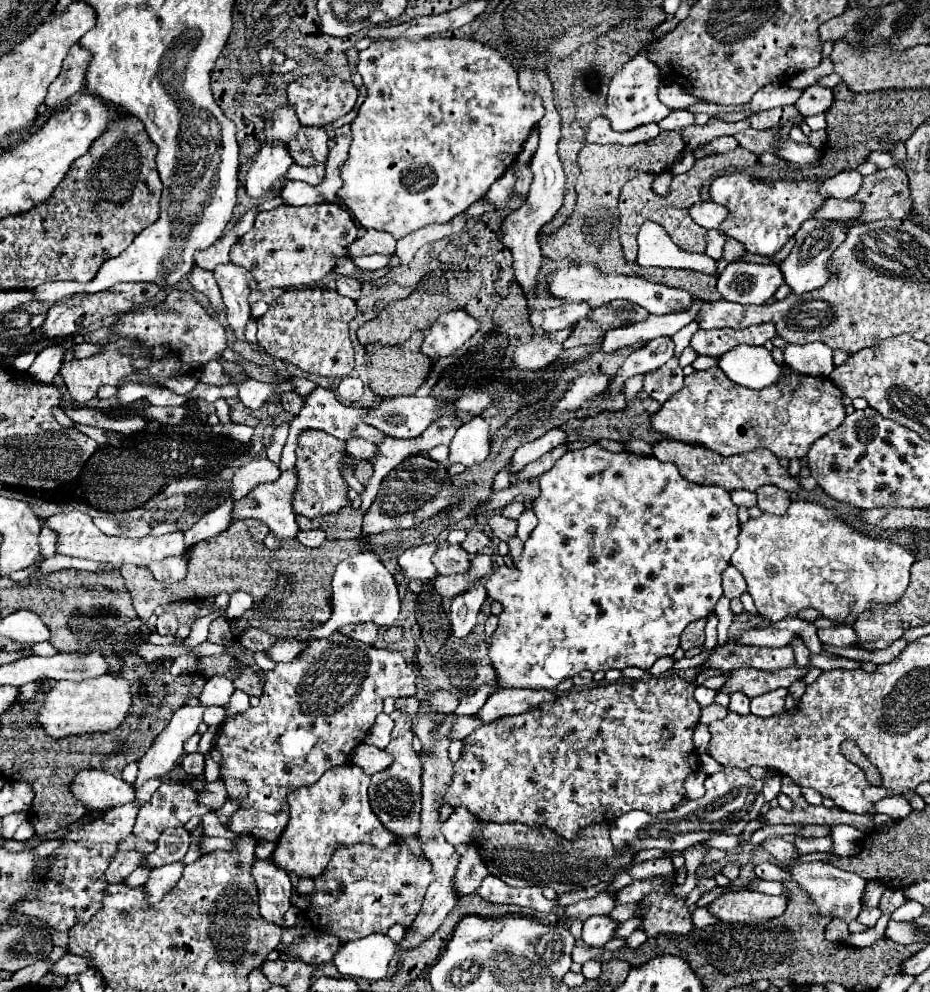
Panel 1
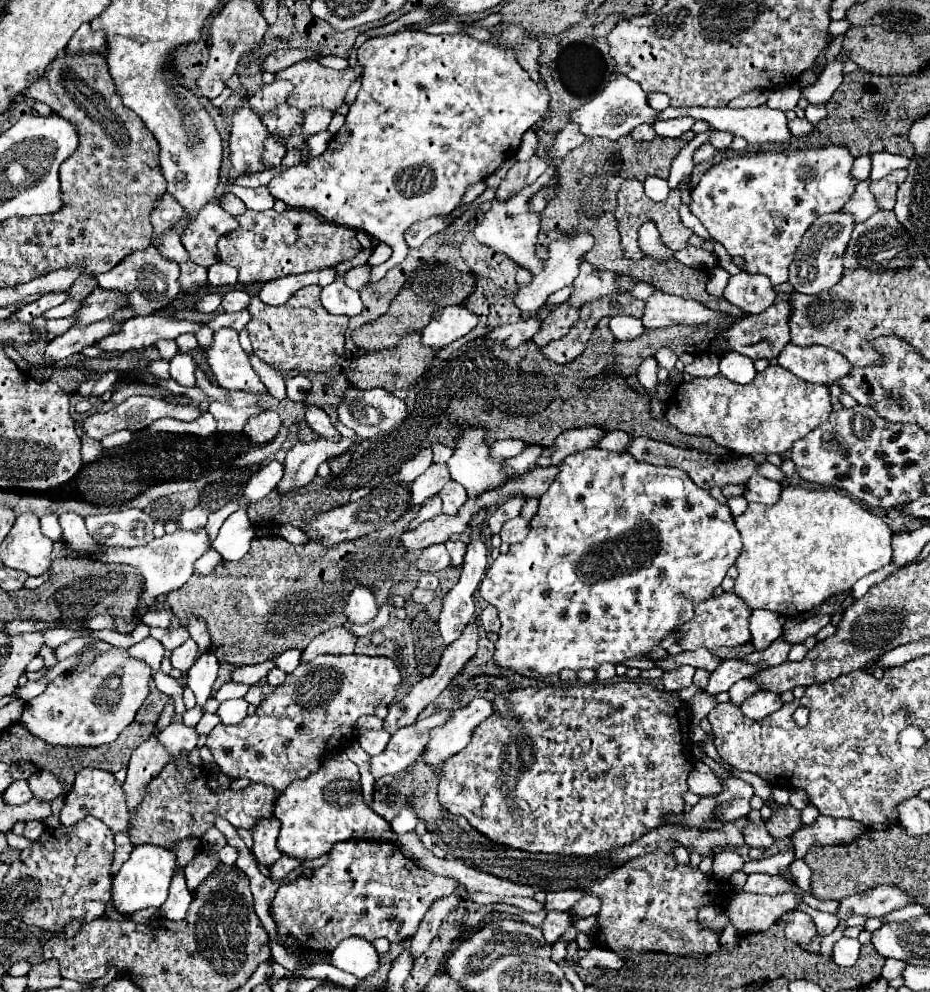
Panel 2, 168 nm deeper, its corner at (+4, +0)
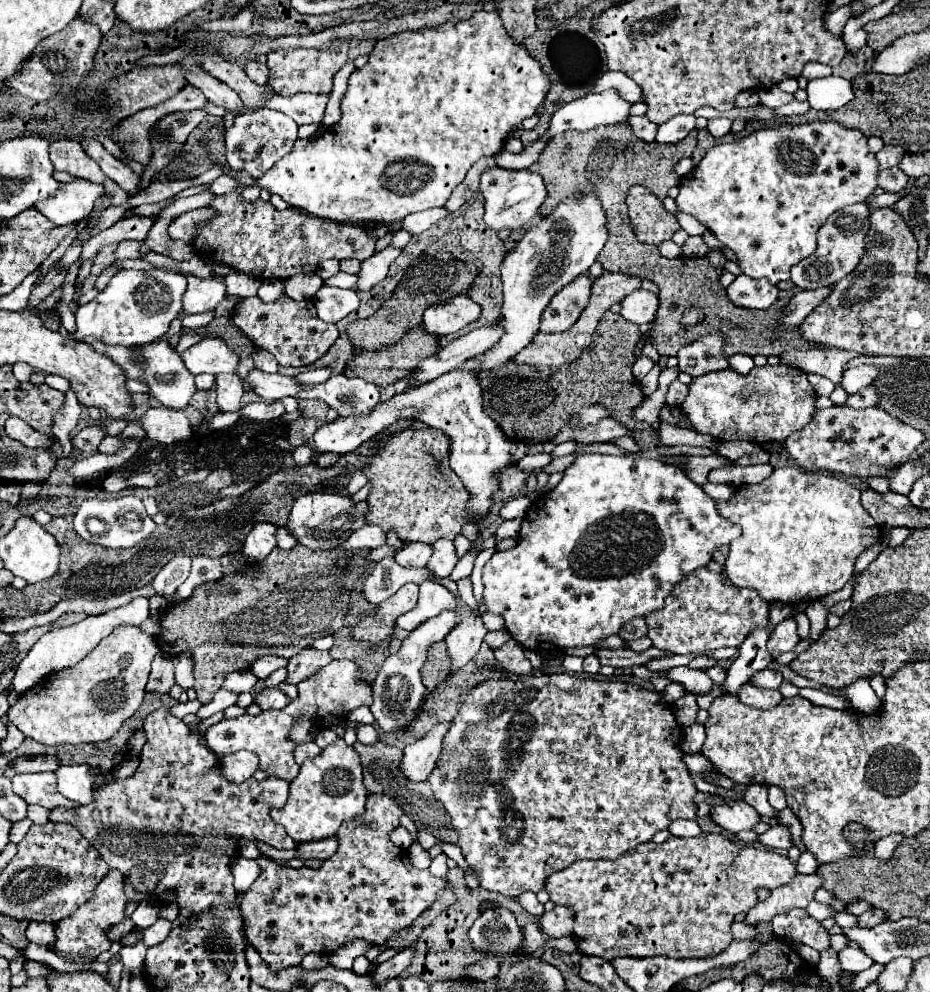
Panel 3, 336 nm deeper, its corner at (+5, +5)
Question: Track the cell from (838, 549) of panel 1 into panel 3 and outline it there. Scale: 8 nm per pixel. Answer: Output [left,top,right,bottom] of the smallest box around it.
[716,466,882,604]

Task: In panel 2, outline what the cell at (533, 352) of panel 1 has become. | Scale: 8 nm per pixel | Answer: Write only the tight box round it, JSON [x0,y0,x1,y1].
[533,303,579,347]

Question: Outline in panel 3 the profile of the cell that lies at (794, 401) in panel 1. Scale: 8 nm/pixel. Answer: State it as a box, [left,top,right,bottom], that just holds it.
[682,364,816,444]

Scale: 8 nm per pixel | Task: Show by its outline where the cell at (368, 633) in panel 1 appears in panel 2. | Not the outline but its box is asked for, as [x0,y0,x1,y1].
[301,627,357,661]

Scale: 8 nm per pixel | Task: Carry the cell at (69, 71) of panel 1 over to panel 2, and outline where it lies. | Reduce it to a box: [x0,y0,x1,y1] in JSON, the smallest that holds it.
[65,23,103,55]

